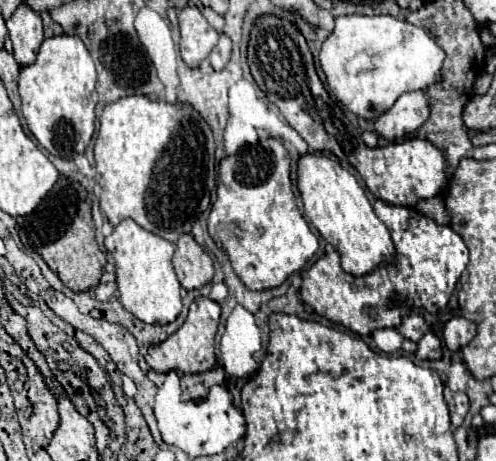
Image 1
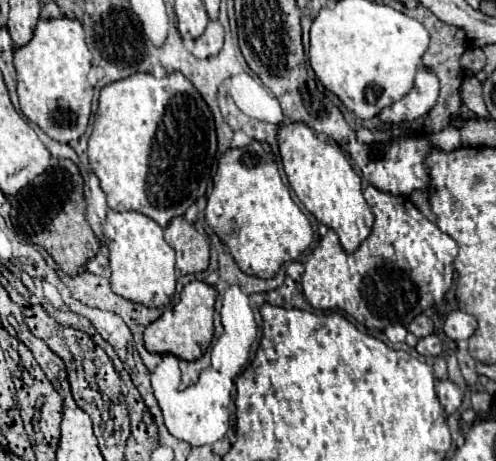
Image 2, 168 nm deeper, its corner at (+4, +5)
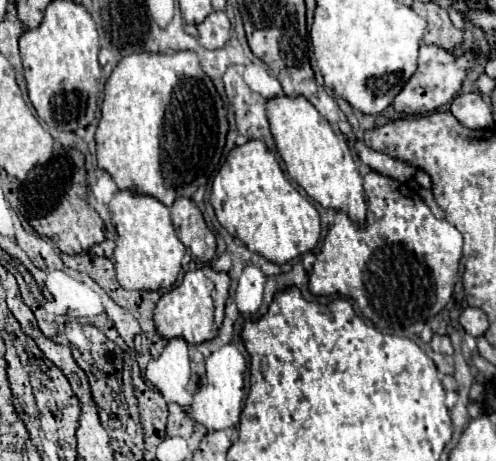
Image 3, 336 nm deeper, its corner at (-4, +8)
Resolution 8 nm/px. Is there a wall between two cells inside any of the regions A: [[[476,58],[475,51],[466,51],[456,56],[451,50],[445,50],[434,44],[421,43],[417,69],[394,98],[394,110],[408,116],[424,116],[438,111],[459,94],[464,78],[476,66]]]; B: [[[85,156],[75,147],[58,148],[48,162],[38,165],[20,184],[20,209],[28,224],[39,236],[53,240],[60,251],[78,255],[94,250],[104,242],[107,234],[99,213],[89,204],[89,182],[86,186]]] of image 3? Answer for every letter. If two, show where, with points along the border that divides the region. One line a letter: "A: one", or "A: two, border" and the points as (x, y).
A: one
B: one

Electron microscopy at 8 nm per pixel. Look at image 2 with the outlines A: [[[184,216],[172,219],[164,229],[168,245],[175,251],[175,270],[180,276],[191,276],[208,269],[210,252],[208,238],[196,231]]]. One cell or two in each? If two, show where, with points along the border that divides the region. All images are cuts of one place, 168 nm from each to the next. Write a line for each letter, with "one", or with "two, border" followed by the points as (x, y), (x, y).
A: one

